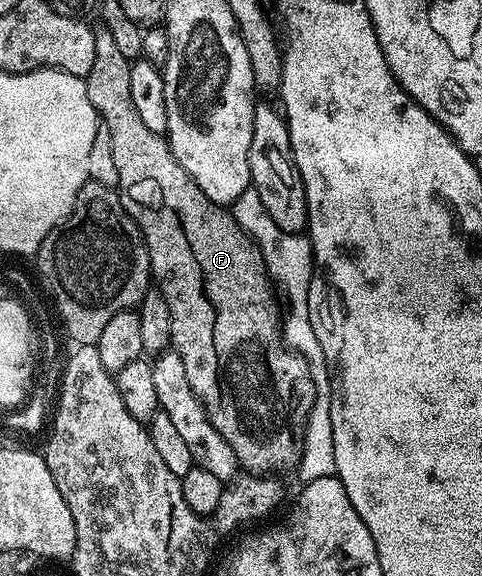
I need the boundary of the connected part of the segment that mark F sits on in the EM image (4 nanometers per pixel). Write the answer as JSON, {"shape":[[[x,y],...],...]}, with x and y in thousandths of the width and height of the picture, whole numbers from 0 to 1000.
{"shape":[[[203,49],[195,52],[195,68],[199,69],[199,104],[191,104],[191,125],[183,125],[174,137],[183,174],[191,174],[191,188],[199,188],[210,217],[220,219],[224,231],[232,236],[232,271],[241,276],[243,328],[251,337],[253,359],[261,363],[266,375],[295,403],[295,417],[303,424],[303,436],[311,446],[311,474],[338,521],[349,528],[349,542],[357,542],[359,613],[369,615],[373,625],[382,625],[382,646],[390,646],[390,667],[398,667],[398,681],[407,681],[423,715],[436,724],[440,743],[448,743],[448,750],[456,750],[456,757],[465,757],[465,764],[473,764],[481,785],[490,785],[494,807],[512,825],[583,826],[581,823],[591,816],[616,818],[618,802],[624,800],[627,786],[633,785],[635,740],[641,736],[643,717],[651,708],[660,672],[633,616],[604,611],[589,592],[589,580],[581,571],[581,549],[577,556],[577,524],[568,519],[571,498],[556,481],[535,425],[527,422],[517,406],[502,401],[498,389],[490,389],[483,370],[471,359],[436,351],[432,340],[423,340],[423,333],[415,333],[407,313],[398,313],[398,306],[390,306],[390,299],[382,299],[382,292],[353,262],[353,250],[342,238],[324,229],[307,229],[307,220],[299,217],[274,177],[268,130],[274,108],[259,102],[255,92],[241,83],[241,75],[232,69],[232,57],[224,50]]]}

